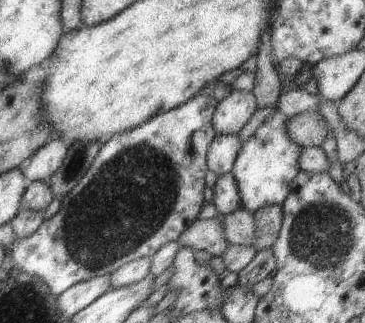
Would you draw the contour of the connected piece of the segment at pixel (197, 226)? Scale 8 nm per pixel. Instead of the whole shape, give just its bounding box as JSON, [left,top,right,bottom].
[177,219,229,257]

